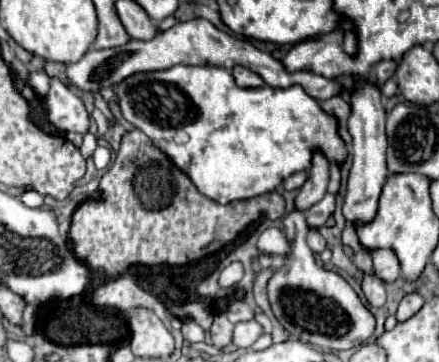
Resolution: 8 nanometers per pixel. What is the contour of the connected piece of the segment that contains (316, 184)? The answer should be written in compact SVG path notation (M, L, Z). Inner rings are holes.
M316 153L310 167L310 179L304 183L304 187L296 195L294 209L306 211L314 203L318 203L326 193L326 185L328 185L328 161L322 153Z

